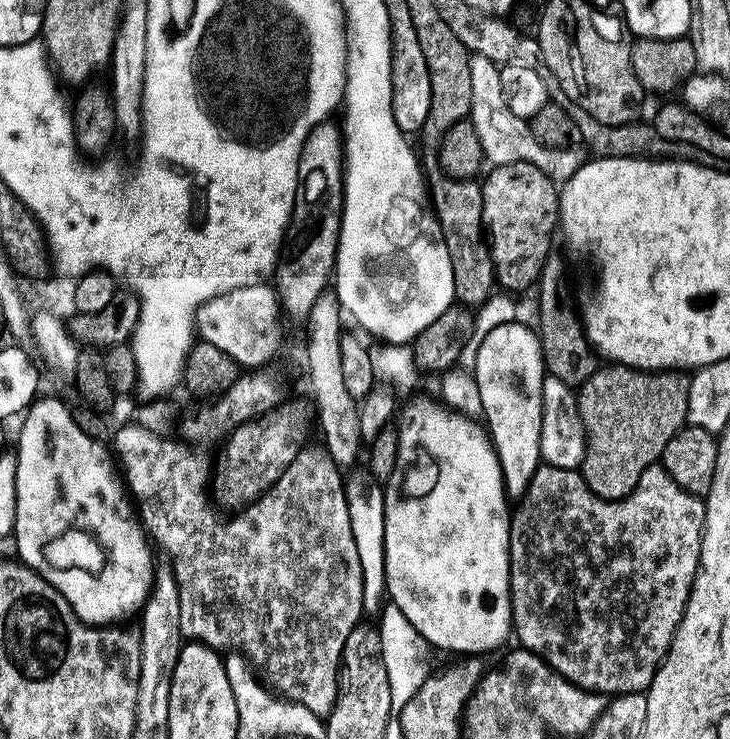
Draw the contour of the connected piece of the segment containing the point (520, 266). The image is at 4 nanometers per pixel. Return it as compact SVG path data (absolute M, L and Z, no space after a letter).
M530 162L497 164L491 171L482 180L486 243L496 271L497 285L515 294L539 277L540 269L553 247L552 231L558 228L560 193L557 181Z

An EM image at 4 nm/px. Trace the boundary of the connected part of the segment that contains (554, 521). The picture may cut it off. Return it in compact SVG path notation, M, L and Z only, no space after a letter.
M541 463L534 470L518 505L510 518L510 527L514 530L560 530L564 512L574 510L574 518L578 512L590 512L590 516L594 514L594 524L588 524L586 518L586 562L592 570L602 568L602 574L616 576L620 588L510 588L514 636L516 634L527 651L539 656L558 675L588 692L623 694L647 690L682 622L692 583L700 568L704 500L682 490L682 486L678 486L678 482L674 482L674 478L670 478L670 474L659 463L651 464L642 474L636 489L621 500L598 498L598 494L586 486L583 475L577 469L562 470L558 466Z

